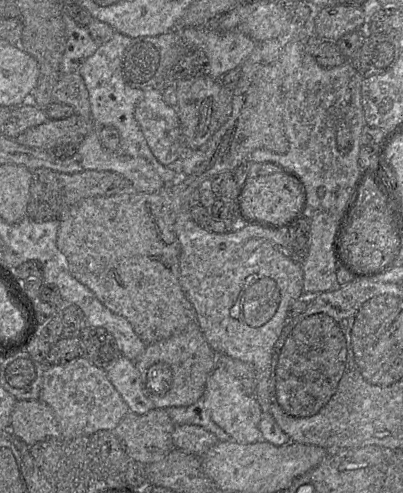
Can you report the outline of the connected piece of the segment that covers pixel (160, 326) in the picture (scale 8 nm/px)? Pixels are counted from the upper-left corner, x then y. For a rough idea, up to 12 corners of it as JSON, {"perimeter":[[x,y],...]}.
{"perimeter":[[196,181],[59,217],[73,277],[146,344],[195,322],[175,223]]}

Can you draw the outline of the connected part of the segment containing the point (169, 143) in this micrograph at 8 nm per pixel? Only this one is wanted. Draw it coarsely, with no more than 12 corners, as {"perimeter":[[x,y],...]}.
{"perimeter":[[145,90],[134,116],[165,167],[182,147],[176,109]]}

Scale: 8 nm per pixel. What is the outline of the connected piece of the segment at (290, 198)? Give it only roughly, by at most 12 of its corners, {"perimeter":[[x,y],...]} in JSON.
{"perimeter":[[249,163],[245,221],[281,227],[305,211],[300,182]]}

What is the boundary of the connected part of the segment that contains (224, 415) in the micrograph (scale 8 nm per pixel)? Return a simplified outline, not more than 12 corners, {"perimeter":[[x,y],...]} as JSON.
{"perimeter":[[223,369],[202,401],[231,441],[261,440],[260,404]]}

